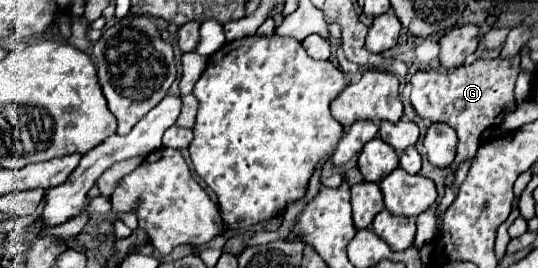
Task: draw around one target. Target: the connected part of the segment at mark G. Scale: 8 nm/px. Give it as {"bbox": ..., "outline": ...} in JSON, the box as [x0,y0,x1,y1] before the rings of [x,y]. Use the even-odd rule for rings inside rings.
{"bbox":[410,55,520,173],"outline":[[[518,55],[502,59],[478,59],[472,65],[460,65],[452,71],[428,69],[416,71],[410,79],[410,103],[422,119],[430,121],[444,121],[458,133],[458,151],[456,159],[450,165],[452,173],[468,159],[472,159],[480,147],[480,135],[496,127],[504,121],[508,113],[516,109],[514,85],[520,73],[520,59]]]}

